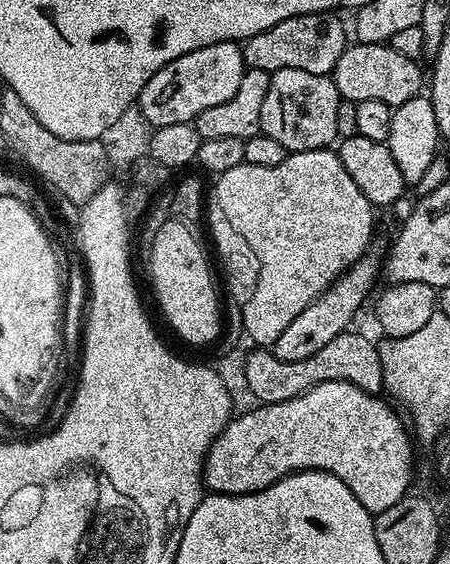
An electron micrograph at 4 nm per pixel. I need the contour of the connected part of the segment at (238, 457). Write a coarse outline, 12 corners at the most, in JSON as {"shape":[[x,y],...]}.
{"shape":[[345,380],[229,420],[213,493],[316,468],[368,512],[409,495],[395,410]]}

